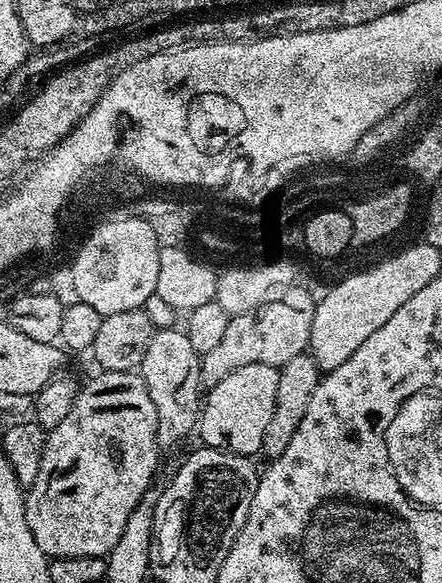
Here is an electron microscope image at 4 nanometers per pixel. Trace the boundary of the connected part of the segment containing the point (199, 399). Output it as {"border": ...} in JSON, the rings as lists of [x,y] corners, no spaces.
{"border":[[[180,327],[161,328],[154,331],[151,342],[147,342],[147,354],[139,375],[151,394],[157,419],[158,449],[177,448],[189,435],[194,435],[203,407],[203,385],[201,383],[201,356],[191,346],[191,338]]]}

